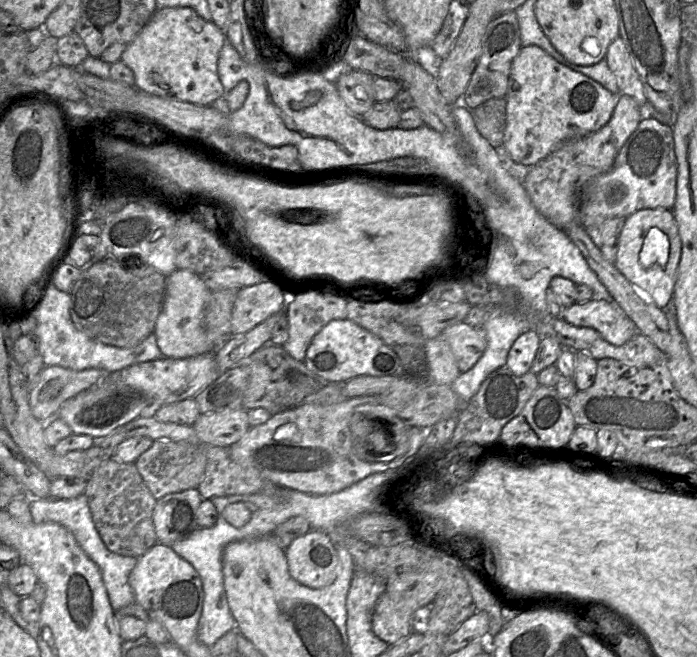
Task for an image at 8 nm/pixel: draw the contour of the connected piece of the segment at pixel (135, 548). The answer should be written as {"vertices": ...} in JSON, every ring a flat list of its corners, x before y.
{"vertices":[[107,460,89,477,85,494,95,527,111,552,139,558,158,542,152,518,157,500,135,463]]}

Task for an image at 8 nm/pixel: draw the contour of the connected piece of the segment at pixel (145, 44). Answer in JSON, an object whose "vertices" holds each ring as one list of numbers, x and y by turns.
{"vertices":[[190,7,156,9,135,39,127,44,120,60,133,71,135,87,140,92,209,106,224,93,218,76,218,59,225,41,224,32,213,21,204,20]]}

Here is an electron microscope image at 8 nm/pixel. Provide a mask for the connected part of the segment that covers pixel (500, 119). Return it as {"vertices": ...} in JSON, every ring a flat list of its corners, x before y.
{"vertices":[[492,98,472,110,478,132,494,148,503,147,504,130,506,127,506,99]]}

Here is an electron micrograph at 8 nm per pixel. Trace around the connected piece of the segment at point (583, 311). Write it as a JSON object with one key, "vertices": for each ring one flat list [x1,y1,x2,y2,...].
{"vertices":[[601,298,565,307,561,317,573,326,593,328,615,346,626,344,639,333,633,321,615,302]]}

